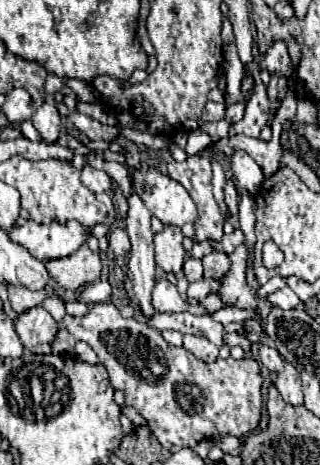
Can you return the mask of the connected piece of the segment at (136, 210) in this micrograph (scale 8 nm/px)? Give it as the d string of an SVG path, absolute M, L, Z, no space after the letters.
M133 193L129 199L129 215L125 229L131 239L129 251L129 271L133 275L133 293L137 305L145 317L153 317L157 311L151 305L151 289L155 287L155 259L153 259L153 231L151 231L151 213L143 201Z

